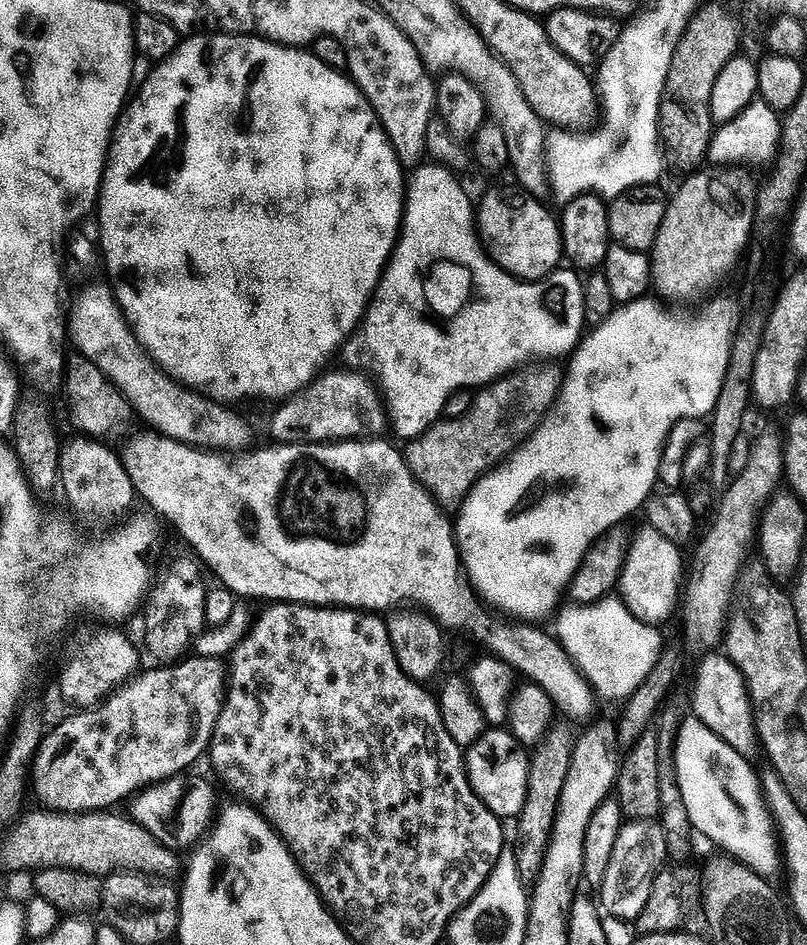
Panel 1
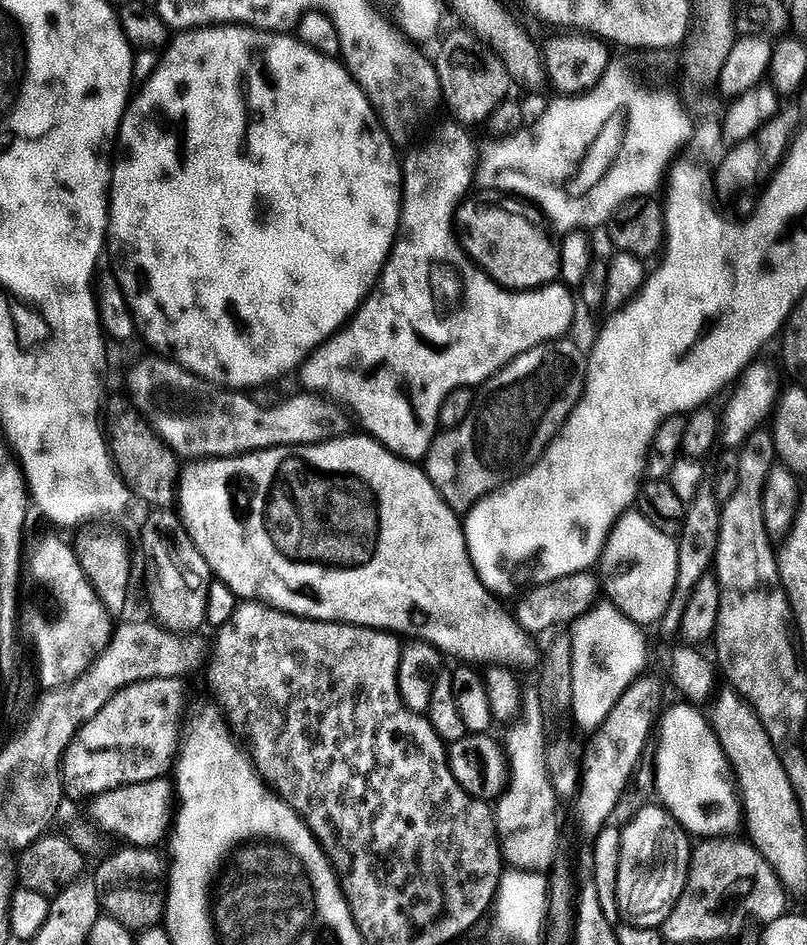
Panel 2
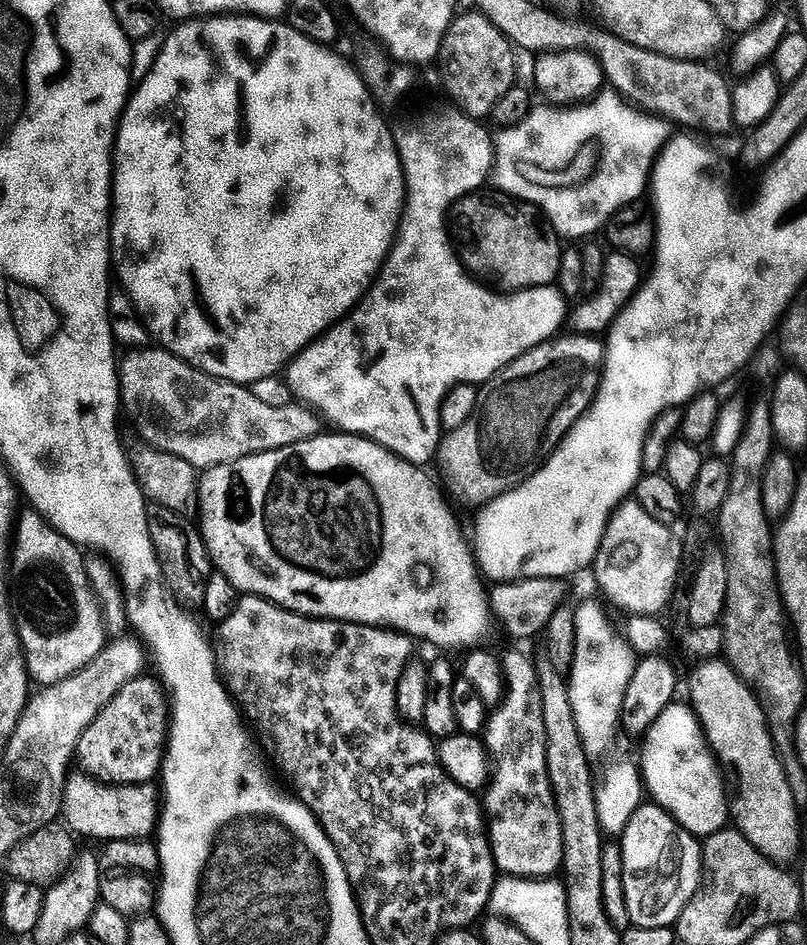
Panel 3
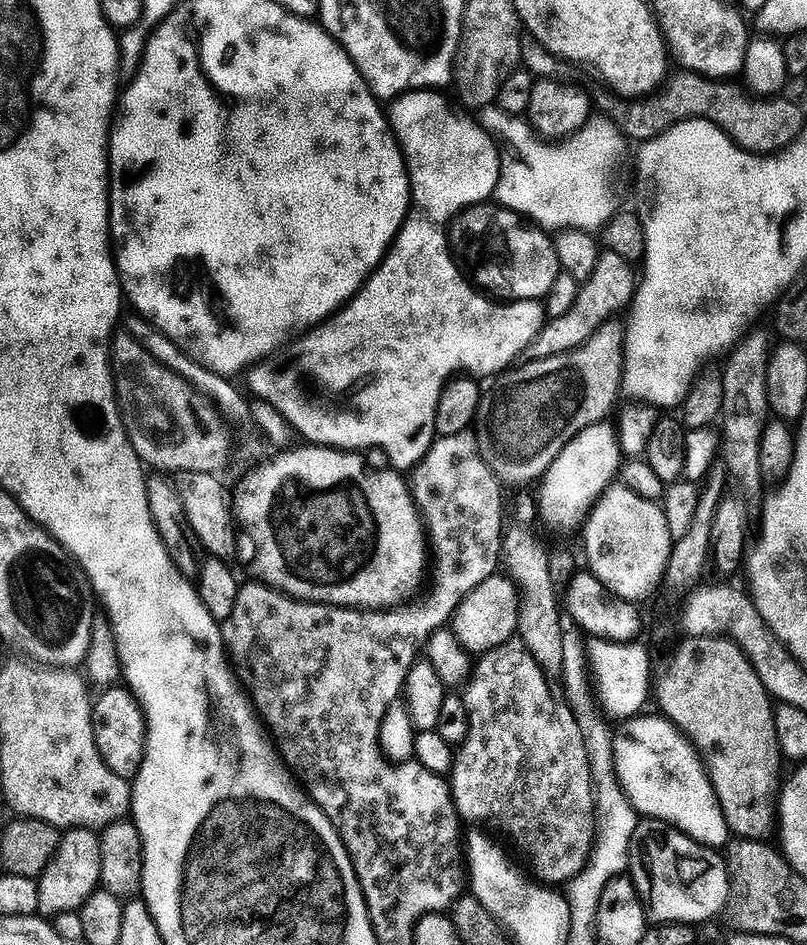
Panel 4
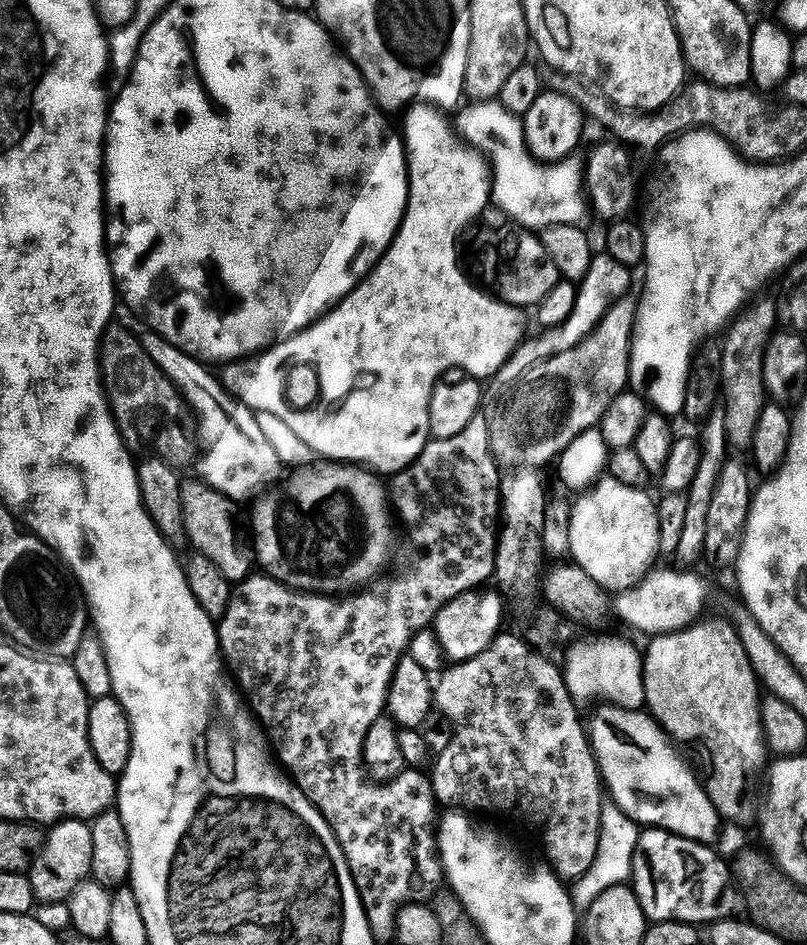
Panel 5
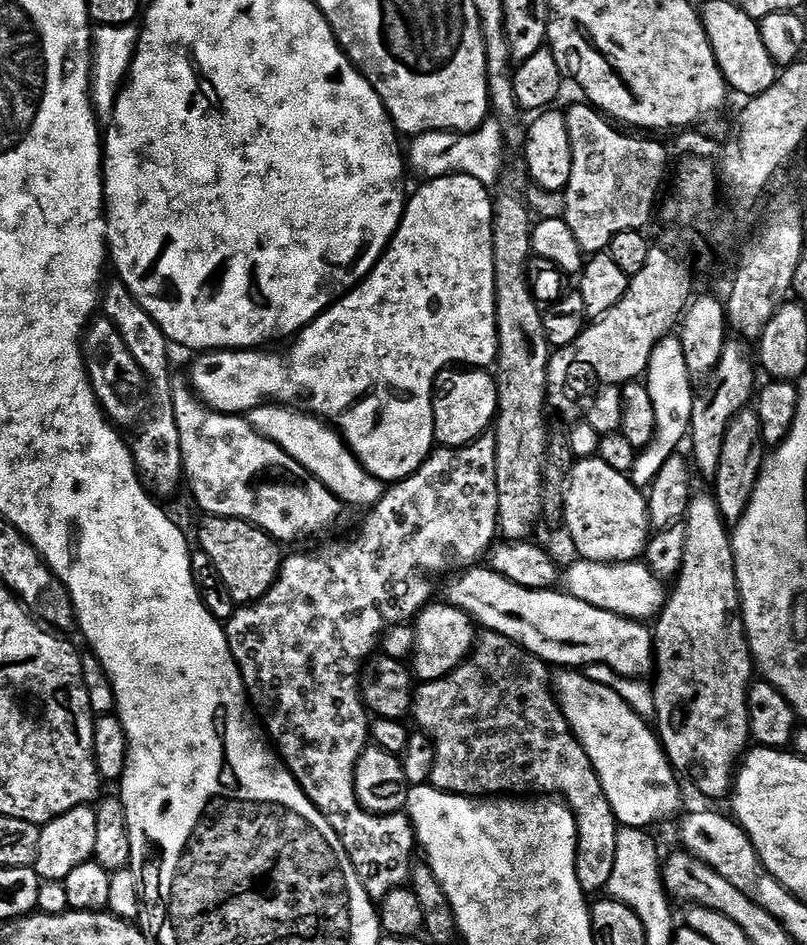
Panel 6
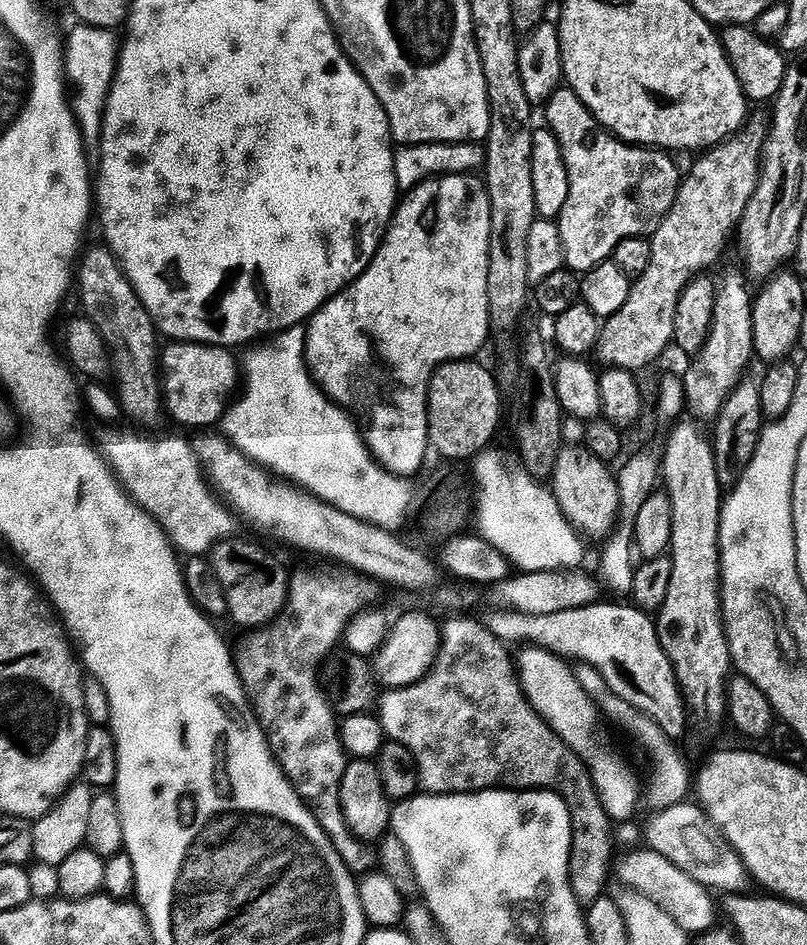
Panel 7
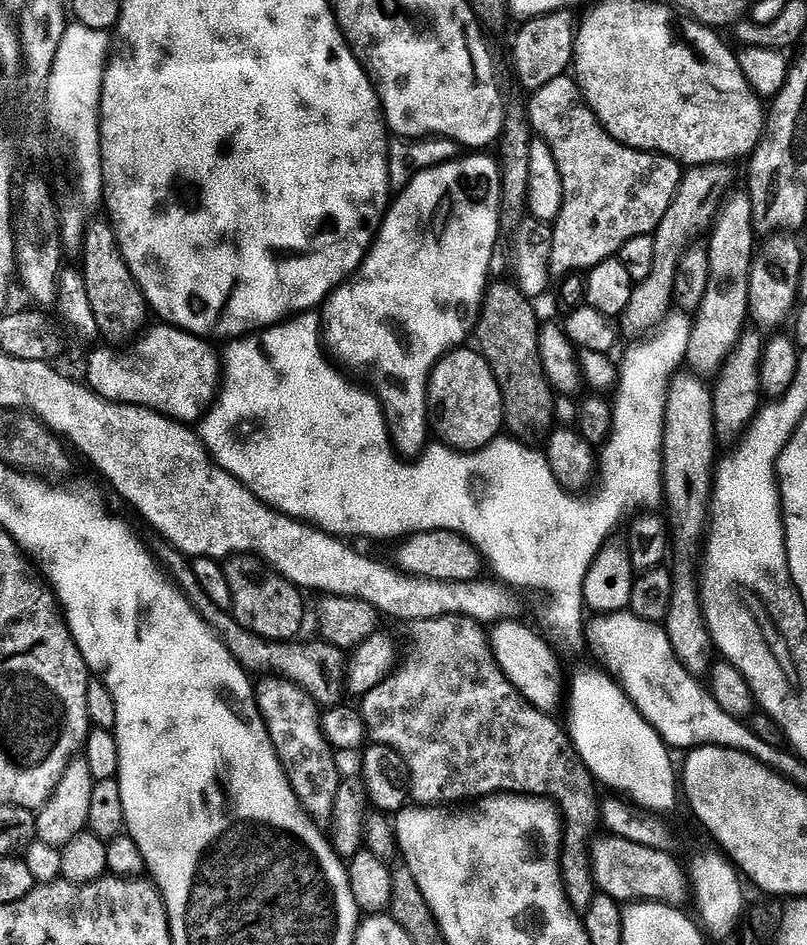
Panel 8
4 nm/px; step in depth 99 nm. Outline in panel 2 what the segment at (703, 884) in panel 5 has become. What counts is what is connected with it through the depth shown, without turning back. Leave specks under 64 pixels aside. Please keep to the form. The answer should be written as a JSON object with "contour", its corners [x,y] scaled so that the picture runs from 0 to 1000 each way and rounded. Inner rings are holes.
{"contour":[[[818,853],[796,856],[778,873],[772,873],[763,940],[763,960],[770,970],[779,969],[779,975],[798,976],[802,969],[815,968],[831,954],[838,944],[838,880],[838,869]]]}

